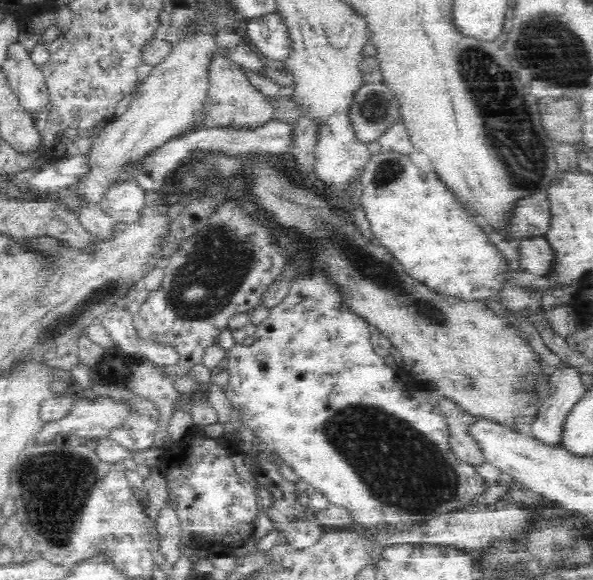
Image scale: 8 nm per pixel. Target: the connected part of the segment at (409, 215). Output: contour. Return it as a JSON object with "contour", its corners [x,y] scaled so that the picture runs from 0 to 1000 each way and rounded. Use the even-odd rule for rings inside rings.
{"contour":[[[642,259],[641,266],[624,267],[607,309],[612,328],[605,348],[626,383],[626,400],[666,438],[693,479],[740,500],[740,507],[761,507],[781,517],[811,517],[828,510],[828,500],[835,497],[835,466],[843,466],[850,453],[841,438],[835,438],[835,424],[821,417],[815,397],[808,397],[788,366],[781,369],[781,359],[767,348],[750,319],[737,310],[735,300],[713,297],[686,266]]]}

